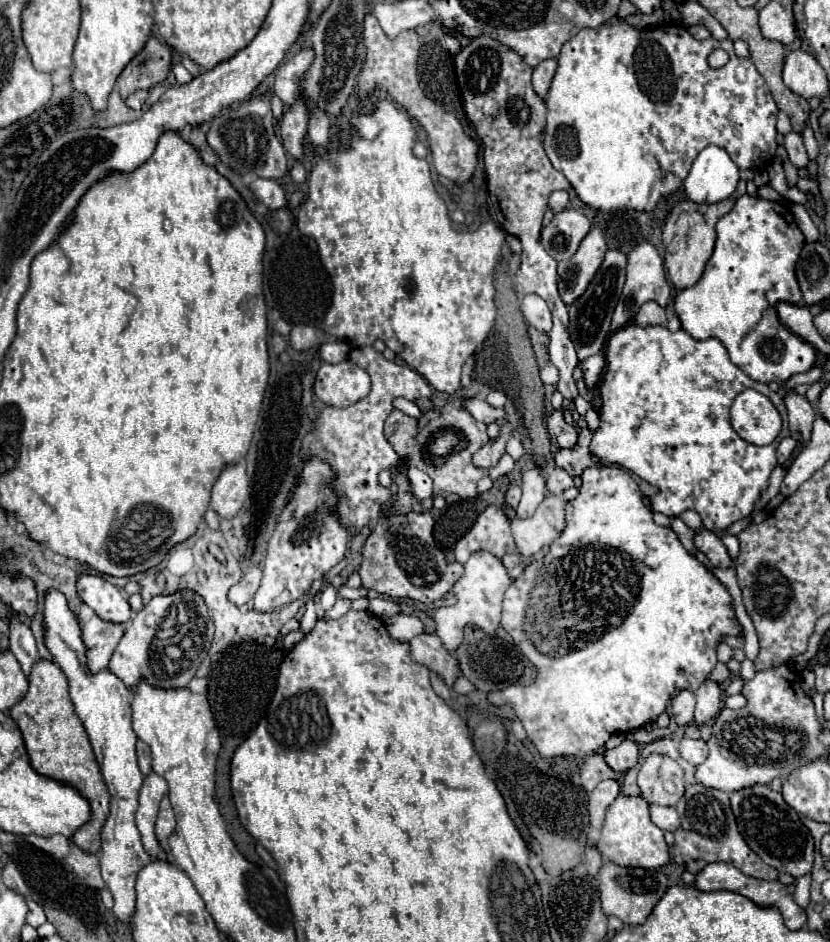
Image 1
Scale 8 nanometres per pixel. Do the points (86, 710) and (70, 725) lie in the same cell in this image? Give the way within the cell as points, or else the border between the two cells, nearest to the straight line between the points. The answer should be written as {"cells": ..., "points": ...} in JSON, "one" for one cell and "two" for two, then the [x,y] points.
{"cells":"two","points":[[58,664],[67,677],[70,697],[75,707],[75,712],[87,731],[101,771]]}

